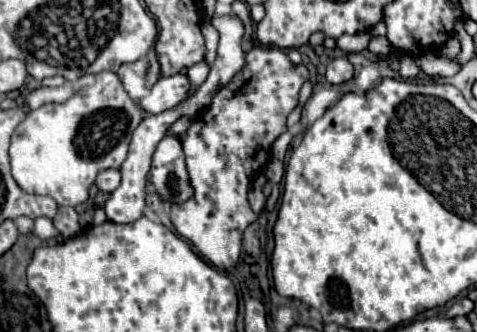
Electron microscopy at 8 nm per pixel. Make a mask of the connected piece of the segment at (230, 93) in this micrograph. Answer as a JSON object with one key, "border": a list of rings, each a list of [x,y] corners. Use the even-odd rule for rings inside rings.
{"border":[[[255,46],[255,48],[251,48],[249,52],[247,52],[247,56],[245,56],[245,60],[247,60],[247,64],[245,64],[245,68],[231,80],[231,84],[229,86],[225,86],[223,90],[219,90],[217,94],[215,94],[215,98],[213,98],[213,102],[211,102],[211,106],[207,108],[207,112],[201,112],[199,114],[199,120],[201,122],[193,122],[193,126],[187,130],[187,136],[183,138],[183,152],[185,152],[185,162],[187,162],[187,172],[189,172],[189,178],[191,178],[191,188],[195,190],[195,194],[187,200],[187,202],[181,202],[179,206],[175,206],[175,204],[171,204],[171,222],[173,222],[173,226],[177,228],[177,232],[181,234],[181,236],[185,236],[185,238],[189,238],[193,244],[195,244],[195,248],[199,250],[199,254],[201,256],[205,256],[213,266],[217,266],[219,270],[227,270],[227,268],[231,268],[231,266],[235,266],[235,262],[239,260],[239,252],[241,252],[241,234],[243,234],[243,230],[251,224],[251,222],[255,222],[257,220],[257,216],[255,216],[255,212],[251,210],[251,206],[249,206],[249,202],[247,202],[247,188],[249,188],[249,182],[251,182],[251,176],[255,176],[255,172],[259,170],[259,164],[263,166],[265,164],[265,160],[269,160],[269,150],[271,150],[271,146],[273,146],[273,140],[279,136],[279,134],[283,134],[285,130],[287,130],[287,126],[285,126],[285,120],[287,120],[287,116],[289,116],[289,112],[297,106],[297,102],[299,102],[299,90],[301,90],[301,86],[303,86],[303,82],[309,78],[309,72],[307,72],[307,68],[305,66],[291,66],[291,62],[289,62],[289,58],[287,58],[287,54],[283,52],[283,50],[279,50],[279,48],[267,48],[267,46]]]}

